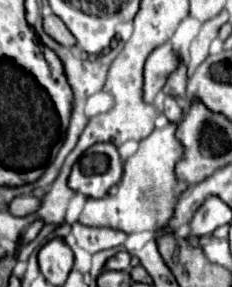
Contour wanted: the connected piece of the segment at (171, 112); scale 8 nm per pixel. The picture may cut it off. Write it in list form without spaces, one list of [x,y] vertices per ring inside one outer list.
[[[166,96],[166,102],[164,102],[164,114],[166,114],[166,118],[168,118],[170,122],[178,122],[178,120],[182,118],[182,108],[180,108],[180,104],[178,104],[176,98]]]

